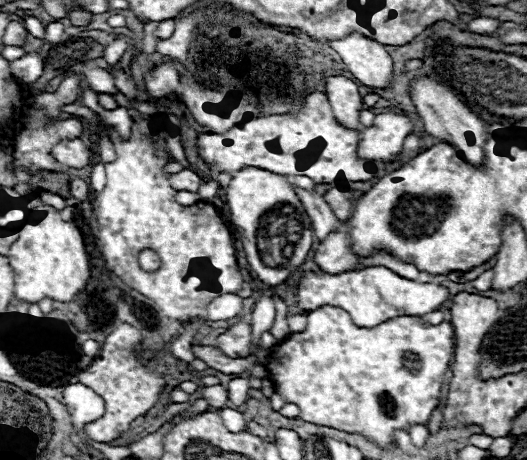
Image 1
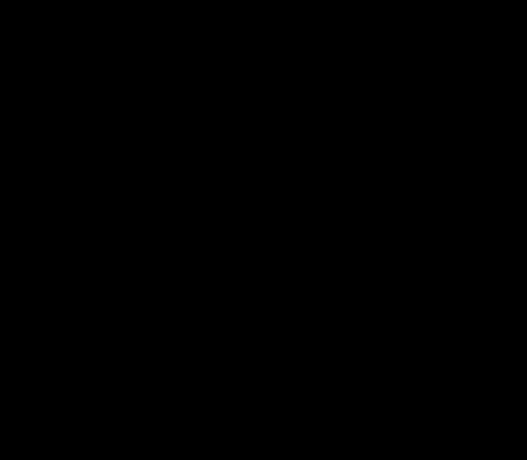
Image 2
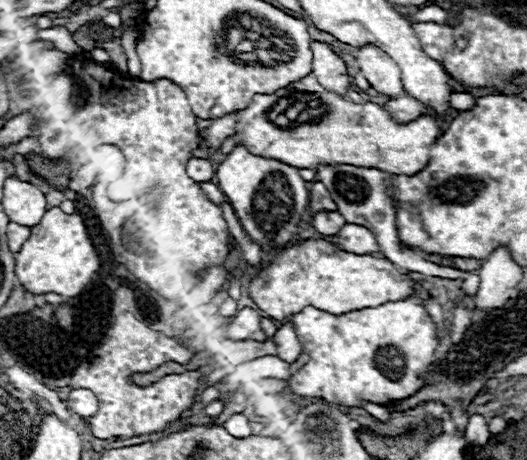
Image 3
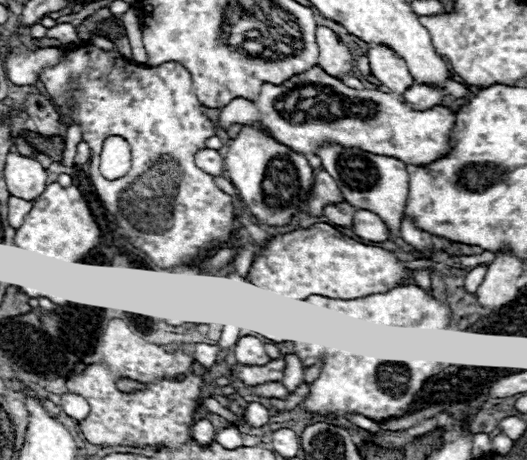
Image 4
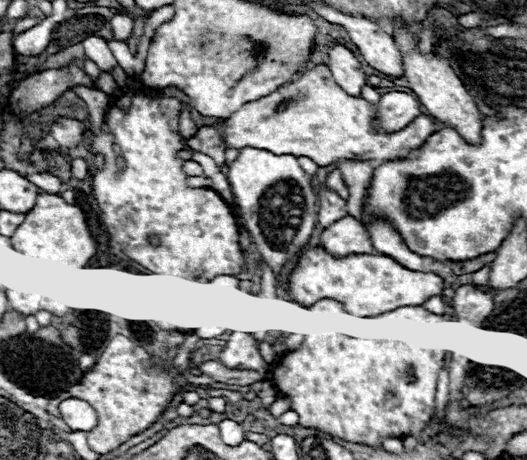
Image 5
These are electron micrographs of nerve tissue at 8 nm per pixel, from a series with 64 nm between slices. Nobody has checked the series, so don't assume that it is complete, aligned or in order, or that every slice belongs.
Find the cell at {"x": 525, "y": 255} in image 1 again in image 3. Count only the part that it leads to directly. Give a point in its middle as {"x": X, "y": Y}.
{"x": 499, "y": 275}

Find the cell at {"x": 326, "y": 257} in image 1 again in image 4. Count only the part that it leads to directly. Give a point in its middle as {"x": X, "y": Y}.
{"x": 366, "y": 225}

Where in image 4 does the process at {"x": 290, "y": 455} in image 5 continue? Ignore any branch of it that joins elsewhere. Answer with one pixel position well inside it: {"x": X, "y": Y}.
{"x": 285, "y": 442}

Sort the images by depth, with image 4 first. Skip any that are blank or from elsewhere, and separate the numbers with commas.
4, 3, 5, 1

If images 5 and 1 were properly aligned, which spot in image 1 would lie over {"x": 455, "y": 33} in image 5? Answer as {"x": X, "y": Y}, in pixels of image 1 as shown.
{"x": 453, "y": 41}

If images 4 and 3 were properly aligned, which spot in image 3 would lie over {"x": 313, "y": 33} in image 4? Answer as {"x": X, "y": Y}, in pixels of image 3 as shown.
{"x": 307, "y": 43}

